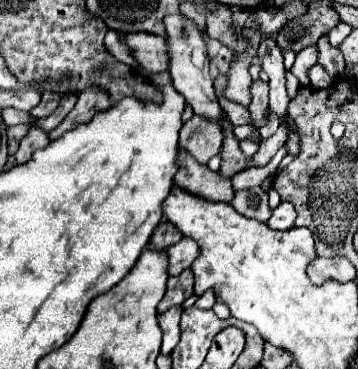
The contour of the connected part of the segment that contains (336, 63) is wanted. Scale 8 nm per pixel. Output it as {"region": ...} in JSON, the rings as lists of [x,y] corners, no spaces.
{"region":[[[328,35],[318,41],[318,65],[328,71],[330,77],[338,77],[338,71],[342,71],[342,53],[328,45]]]}

